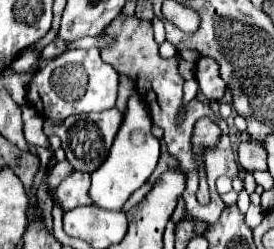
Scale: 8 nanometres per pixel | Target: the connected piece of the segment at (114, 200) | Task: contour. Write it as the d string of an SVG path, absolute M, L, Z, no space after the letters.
M133 94L129 98L125 120L117 132L117 138L107 160L91 174L93 182L89 188L89 198L93 200L95 206L105 210L121 210L127 198L149 180L159 160L159 140L151 134L151 126L153 124L147 104L143 102L141 96Z

